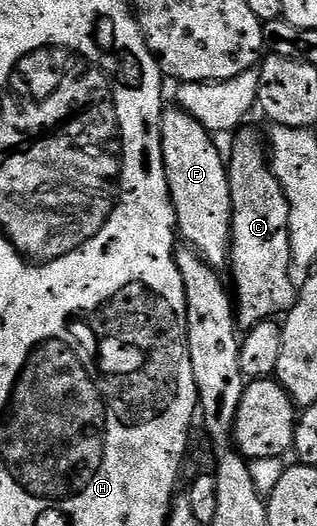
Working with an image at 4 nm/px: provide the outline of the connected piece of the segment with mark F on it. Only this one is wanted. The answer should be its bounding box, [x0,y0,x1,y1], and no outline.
[162,109,232,269]

